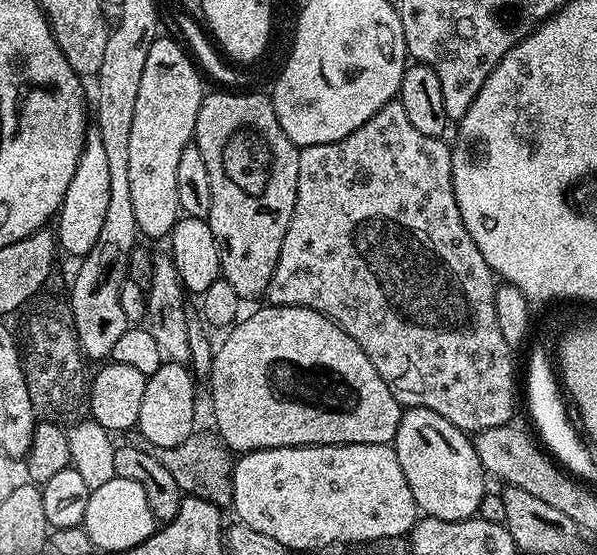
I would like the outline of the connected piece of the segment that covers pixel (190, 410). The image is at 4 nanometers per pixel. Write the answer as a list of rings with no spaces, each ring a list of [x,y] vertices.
[[[161,362],[160,368],[146,378],[146,394],[142,396],[142,409],[138,412],[136,427],[152,447],[173,447],[194,434],[196,423],[196,383],[185,364]]]

